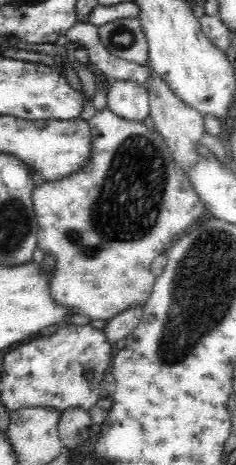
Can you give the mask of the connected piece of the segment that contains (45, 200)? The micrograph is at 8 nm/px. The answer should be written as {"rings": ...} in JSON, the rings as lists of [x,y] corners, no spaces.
{"rings":[[[109,108],[96,112],[88,121],[88,126],[91,134],[90,161],[86,163],[82,170],[78,170],[75,174],[66,178],[61,178],[57,182],[38,180],[31,195],[31,201],[38,219],[38,248],[44,254],[51,254],[56,259],[53,277],[50,279],[50,295],[53,295],[54,303],[70,308],[77,315],[85,315],[89,319],[107,321],[115,317],[119,312],[133,309],[133,307],[143,307],[147,303],[155,279],[155,276],[149,273],[149,265],[153,263],[155,257],[159,257],[166,247],[180,236],[183,236],[185,234],[183,231],[187,227],[194,228],[194,224],[201,220],[207,209],[205,204],[198,198],[198,193],[191,187],[189,179],[185,178],[178,169],[178,163],[173,159],[173,153],[166,147],[166,140],[157,131],[153,130],[151,132],[142,123],[120,118]]]}

